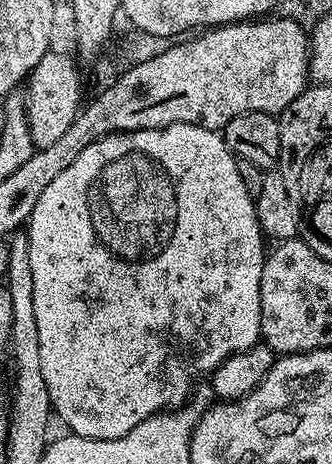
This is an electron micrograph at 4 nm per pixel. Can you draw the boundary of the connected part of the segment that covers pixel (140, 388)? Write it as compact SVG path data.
M171 125L155 130L131 130L129 132L112 133L79 151L79 156L67 171L62 171L55 180L46 187L43 195L39 195L39 203L35 203L35 211L31 211L27 222L29 235L29 250L31 251L31 280L35 283L35 324L39 330L39 356L43 366L43 380L47 383L47 395L51 395L53 412L66 425L68 432L75 437L87 439L119 439L131 431L131 427L139 427L143 419L168 410L170 407L181 407L190 400L195 386L206 375L212 373L223 359L233 353L247 351L247 347L261 341L261 308L259 307L259 279L263 279L263 263L267 256L267 241L257 221L257 206L255 198L243 187L243 178L239 175L237 158L225 145L224 136L197 125Z

